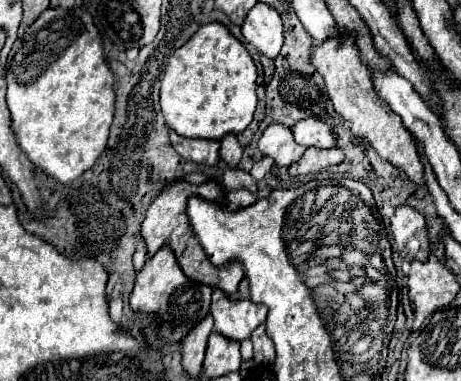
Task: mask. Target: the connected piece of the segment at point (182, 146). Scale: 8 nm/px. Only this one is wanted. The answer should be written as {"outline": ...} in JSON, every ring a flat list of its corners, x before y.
{"outline":[[171,131,171,145,181,157,191,159,195,163,217,165,217,161,219,161,219,147,221,147,219,141,187,139,187,137,179,137,175,131]]}

